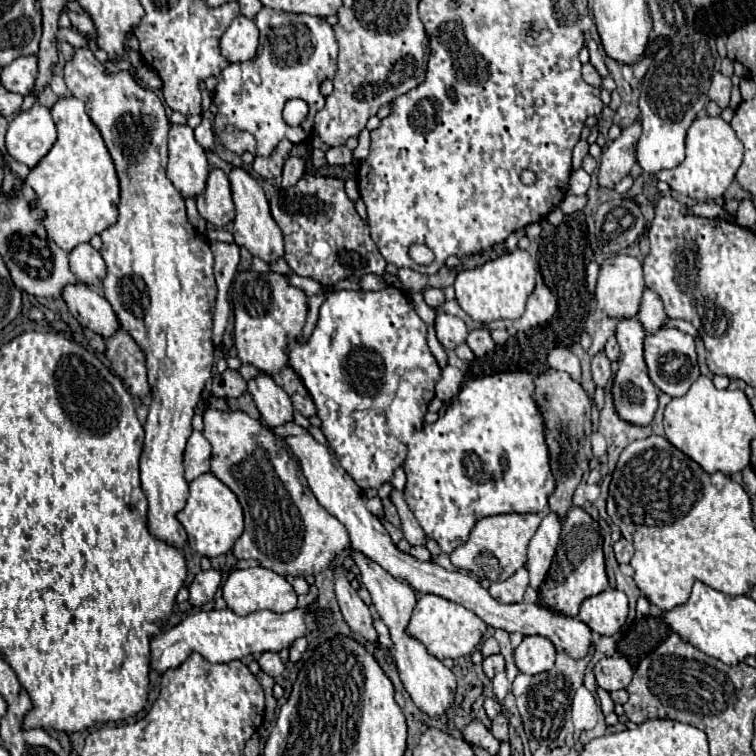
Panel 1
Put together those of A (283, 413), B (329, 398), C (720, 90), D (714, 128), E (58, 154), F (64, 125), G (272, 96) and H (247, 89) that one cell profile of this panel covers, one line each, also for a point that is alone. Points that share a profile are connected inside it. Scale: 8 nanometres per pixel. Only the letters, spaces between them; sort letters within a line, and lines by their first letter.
A
B
C
D
E F
G H

